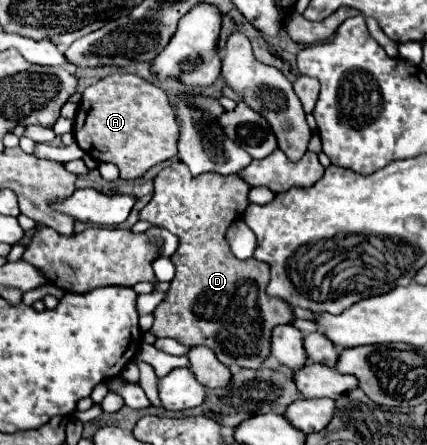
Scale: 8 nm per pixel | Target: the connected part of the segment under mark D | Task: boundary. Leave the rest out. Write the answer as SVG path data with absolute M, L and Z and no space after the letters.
M180 161L164 167L154 179L154 197L142 209L140 219L156 223L180 239L178 251L172 255L172 263L176 265L176 277L170 283L168 299L156 307L152 333L156 337L170 337L186 347L206 345L226 367L240 369L260 369L262 363L270 357L270 337L276 325L292 323L294 311L286 301L266 295L266 285L270 279L270 267L256 259L240 261L232 255L230 245L226 241L226 231L230 223L242 217L244 209L250 205L248 191L252 187L238 175L220 177L220 175L198 175L192 177L188 167Z

